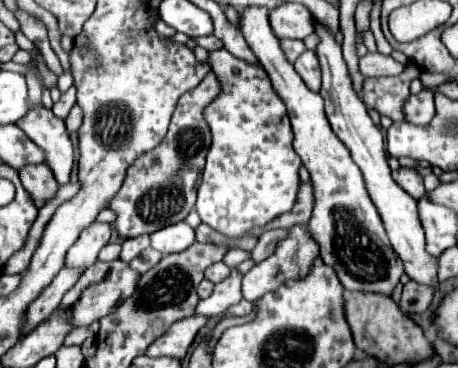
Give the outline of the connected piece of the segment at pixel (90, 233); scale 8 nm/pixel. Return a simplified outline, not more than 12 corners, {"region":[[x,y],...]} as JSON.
{"region":[[91,223],[67,251],[65,265],[91,267],[109,243],[111,223]]}

